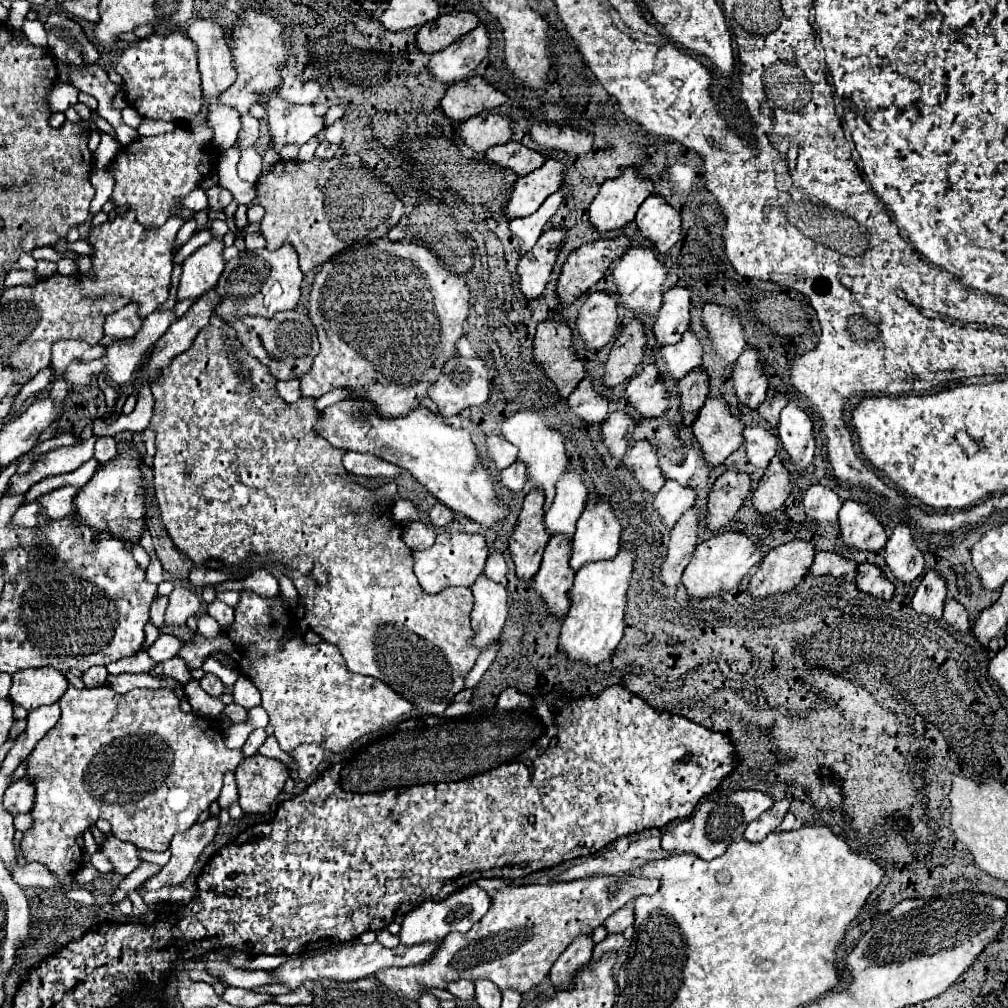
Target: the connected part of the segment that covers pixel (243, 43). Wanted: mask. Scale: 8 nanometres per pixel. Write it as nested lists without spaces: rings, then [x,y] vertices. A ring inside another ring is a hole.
[[[246,6],[242,10],[240,20],[236,22],[232,34],[230,34],[230,44],[232,44],[232,62],[238,72],[238,80],[220,96],[220,102],[234,106],[240,114],[248,112],[250,106],[254,104],[266,104],[264,96],[272,94],[280,84],[280,68],[286,64],[290,56],[290,48],[284,42],[284,24],[276,20],[274,16],[268,16],[252,6]]]

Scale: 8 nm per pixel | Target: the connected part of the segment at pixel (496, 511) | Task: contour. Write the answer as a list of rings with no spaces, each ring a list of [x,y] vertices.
[[[342,400],[340,404],[332,404],[320,414],[314,432],[342,450],[370,452],[392,464],[404,460],[404,470],[408,470],[434,498],[472,522],[494,528],[506,520],[510,508],[500,500],[490,476],[490,466],[480,460],[468,430],[448,426],[442,416],[432,414],[424,406],[412,410],[404,418],[380,418],[372,414],[362,420],[358,418],[360,412],[372,412],[372,406],[364,400]]]

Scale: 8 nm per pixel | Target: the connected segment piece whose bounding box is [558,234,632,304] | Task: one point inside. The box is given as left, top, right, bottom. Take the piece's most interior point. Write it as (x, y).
(585, 266)

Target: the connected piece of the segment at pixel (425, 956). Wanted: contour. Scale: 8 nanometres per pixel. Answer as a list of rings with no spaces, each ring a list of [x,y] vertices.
[[[372,942],[372,944],[344,944],[340,950],[332,950],[326,954],[316,954],[312,958],[298,958],[298,960],[288,960],[286,964],[282,964],[280,968],[274,970],[276,978],[280,984],[290,986],[292,990],[302,986],[306,980],[318,982],[318,980],[336,980],[336,982],[354,982],[360,978],[370,978],[376,972],[384,970],[384,968],[404,968],[404,966],[414,966],[414,964],[426,964],[432,954],[436,954],[438,942],[424,942],[424,944],[416,944],[416,946],[396,946],[394,950],[384,948],[380,942]]]

